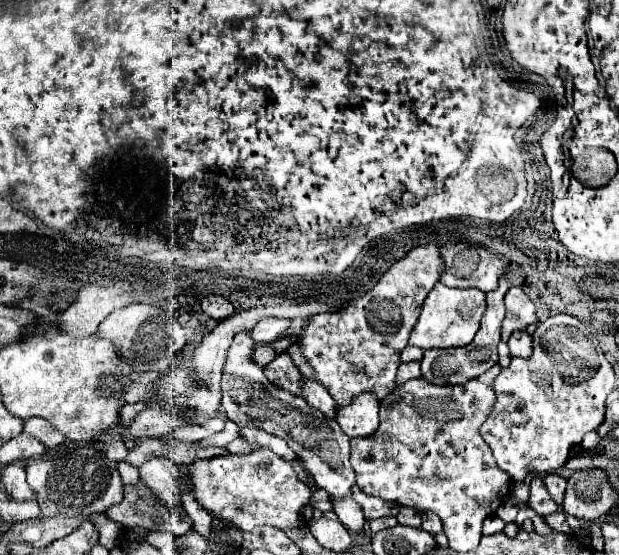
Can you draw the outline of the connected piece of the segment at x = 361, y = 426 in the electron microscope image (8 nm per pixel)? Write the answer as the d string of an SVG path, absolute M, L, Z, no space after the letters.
M361 394L353 404L339 408L337 422L349 440L357 436L373 436L379 428L379 402L375 396Z

